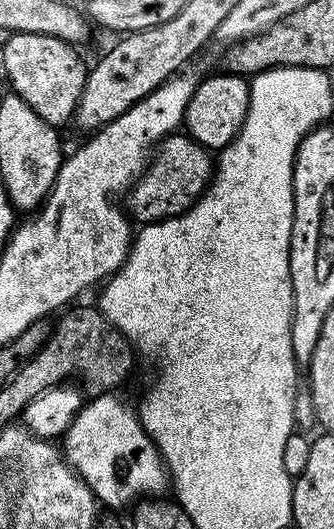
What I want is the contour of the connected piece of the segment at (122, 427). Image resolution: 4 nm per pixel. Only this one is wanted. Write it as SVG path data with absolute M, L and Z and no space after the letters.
M99 394L88 399L61 436L61 451L67 463L107 510L131 506L144 498L162 497L169 488L166 475L155 476L157 449L139 420L138 411L117 397Z

